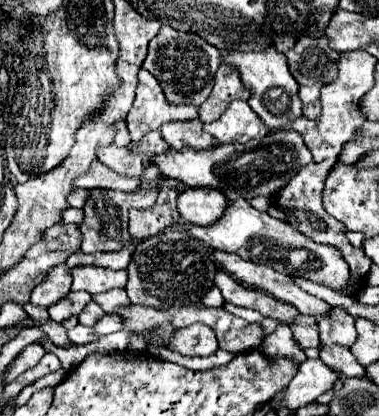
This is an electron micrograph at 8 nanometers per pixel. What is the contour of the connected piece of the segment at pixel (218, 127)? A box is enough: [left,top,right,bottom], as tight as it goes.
[203,100,269,142]

